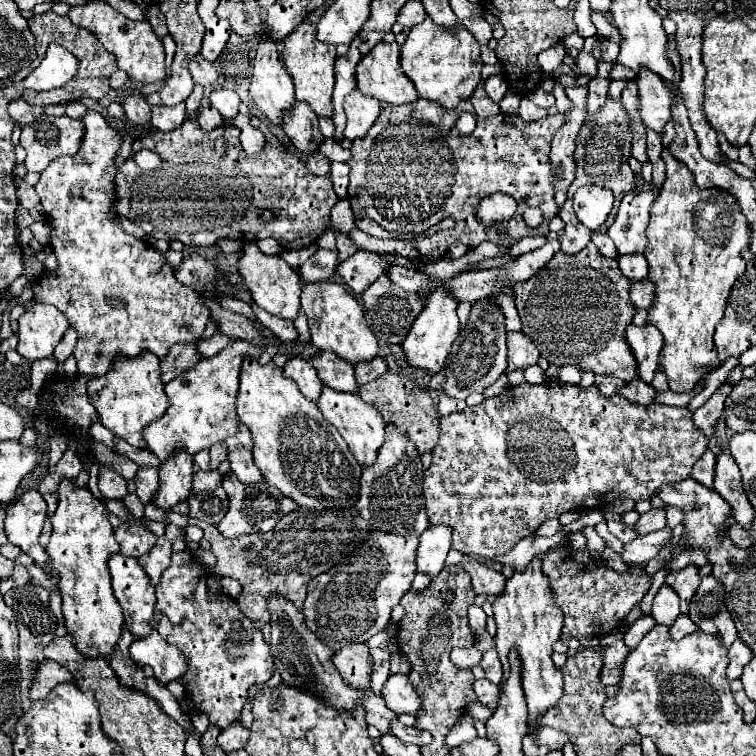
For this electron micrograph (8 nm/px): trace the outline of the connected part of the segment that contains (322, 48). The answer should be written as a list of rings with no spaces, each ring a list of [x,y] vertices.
[[[307,21],[301,23],[293,33],[289,33],[283,39],[283,63],[285,63],[285,69],[289,71],[289,75],[293,77],[297,101],[309,103],[309,107],[313,109],[315,115],[327,117],[327,119],[333,117],[331,95],[333,95],[333,85],[335,85],[335,73],[333,73],[335,59],[337,59],[335,45],[317,41],[315,25],[307,23]]]

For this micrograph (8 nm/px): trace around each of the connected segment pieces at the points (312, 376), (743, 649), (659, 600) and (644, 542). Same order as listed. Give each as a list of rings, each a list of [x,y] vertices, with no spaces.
[[[301,357],[289,359],[287,365],[285,365],[285,369],[283,369],[283,373],[285,373],[285,377],[293,379],[293,381],[299,385],[301,393],[303,393],[307,399],[317,401],[317,399],[321,397],[323,383],[321,383],[321,379],[317,377],[317,371],[311,367],[309,361],[305,361],[305,359],[301,359]]]
[[[737,639],[731,649],[729,649],[729,667],[727,667],[727,679],[733,681],[733,679],[739,679],[741,677],[741,671],[743,667],[753,659],[753,653],[749,651],[749,647]]]
[[[663,585],[659,589],[659,593],[653,599],[653,609],[651,609],[651,617],[655,619],[657,625],[665,625],[671,627],[675,623],[675,619],[679,617],[679,597],[677,593],[669,587]]]
[[[665,527],[657,533],[647,533],[643,537],[633,539],[631,543],[623,545],[621,559],[625,565],[645,565],[649,559],[653,559],[667,543],[671,541],[671,529]]]

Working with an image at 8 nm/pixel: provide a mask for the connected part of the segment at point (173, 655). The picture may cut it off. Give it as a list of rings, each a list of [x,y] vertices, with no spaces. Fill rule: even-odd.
[[[151,631],[145,639],[133,641],[129,653],[139,665],[151,665],[153,675],[161,685],[169,685],[185,675],[185,655],[177,647],[165,643],[157,631]]]

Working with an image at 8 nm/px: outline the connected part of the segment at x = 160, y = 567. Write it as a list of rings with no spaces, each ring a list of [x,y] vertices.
[[[159,537],[157,543],[155,543],[155,547],[147,555],[139,557],[139,565],[143,567],[143,571],[147,573],[147,577],[151,579],[153,585],[159,583],[161,573],[169,567],[171,553],[173,553],[171,551],[171,543],[165,537]]]

